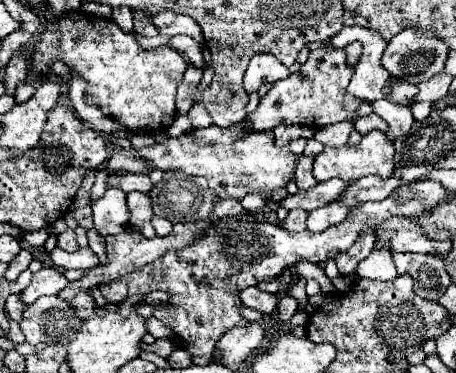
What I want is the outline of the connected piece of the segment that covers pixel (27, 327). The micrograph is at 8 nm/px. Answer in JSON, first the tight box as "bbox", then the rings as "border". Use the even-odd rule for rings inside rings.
{"bbox":[20,296,80,346],"border":[[[56,296],[38,298],[32,306],[26,306],[20,328],[26,336],[26,342],[32,346],[44,344],[68,344],[76,330],[80,328],[80,318],[72,314],[72,308],[58,300]]]}

